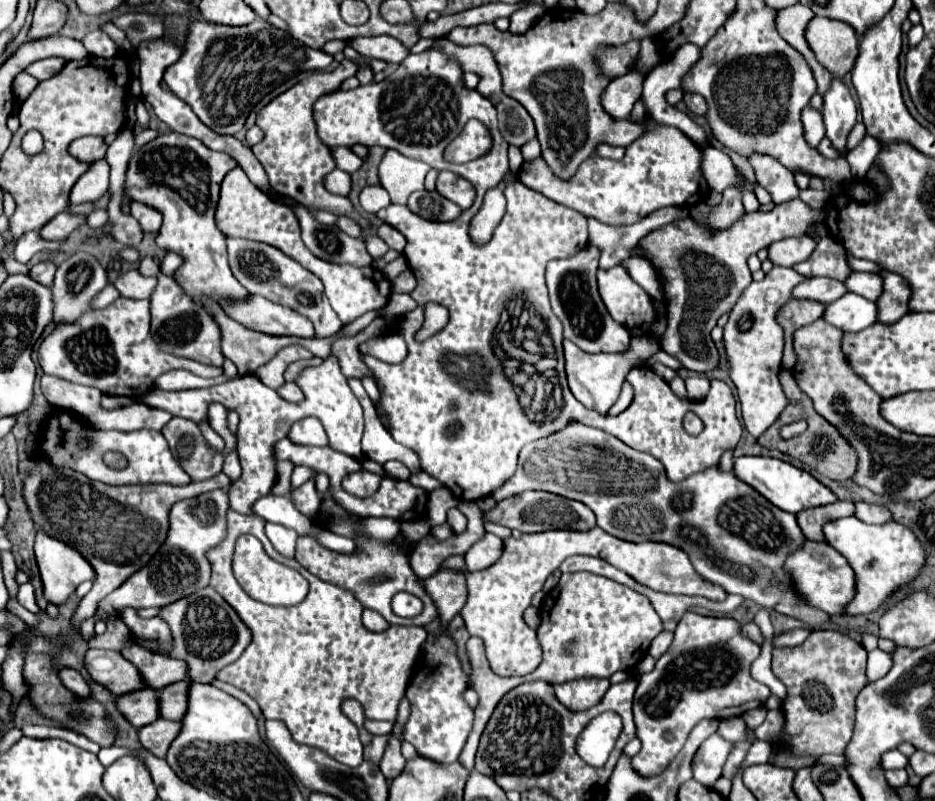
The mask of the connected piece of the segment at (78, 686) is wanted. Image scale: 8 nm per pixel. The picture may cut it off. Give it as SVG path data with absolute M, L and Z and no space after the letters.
M63 667L59 675L61 675L61 681L63 681L63 685L67 689L71 689L73 693L77 693L79 697L91 697L91 689L89 689L87 681L81 677L79 671L69 669L69 667Z

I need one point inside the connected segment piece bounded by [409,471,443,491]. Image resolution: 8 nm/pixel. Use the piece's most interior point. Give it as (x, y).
(422, 479)

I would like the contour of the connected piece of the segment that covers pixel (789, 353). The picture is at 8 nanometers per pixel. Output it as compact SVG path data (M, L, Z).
M791 299L787 305L783 305L783 309L777 313L777 321L785 331L785 353L783 353L783 369L793 369L795 367L795 351L793 351L793 333L803 327L809 325L813 321L817 321L823 315L825 305L819 301L811 301L811 299Z

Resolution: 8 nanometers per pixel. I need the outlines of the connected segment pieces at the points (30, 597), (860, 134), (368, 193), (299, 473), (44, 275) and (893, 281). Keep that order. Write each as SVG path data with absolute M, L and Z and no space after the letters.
M25 583L25 585L19 587L17 601L19 601L25 609L29 609L29 611L33 611L33 613L39 613L39 611L41 611L39 605L37 605L37 601L35 601L35 589L33 589L31 583Z
M857 123L850 132L847 139L847 147L849 150L854 149L867 134L863 123Z
M382 186L364 187L359 195L359 201L363 210L372 214L376 214L391 203L389 194Z
M303 465L295 467L295 471L293 471L293 487L299 487L299 485L303 485L305 481L313 479L315 475L317 475L317 473L315 473L311 467L303 467Z
M51 261L37 263L35 267L29 269L29 277L35 279L35 281L39 281L45 287L51 287L53 285L53 275L55 275L55 265Z
M881 271L879 275L885 281L883 295L877 301L879 321L881 323L895 323L895 321L899 321L909 311L907 309L907 301L911 297L911 287L897 273Z

